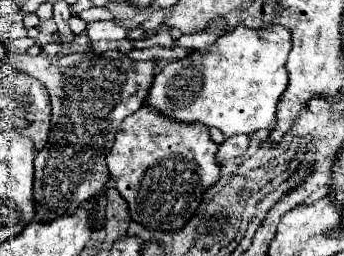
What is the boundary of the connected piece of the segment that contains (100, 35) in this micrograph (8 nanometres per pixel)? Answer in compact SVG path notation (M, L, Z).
M92 21L88 23L90 41L118 41L128 35L130 27L124 27L116 21Z

